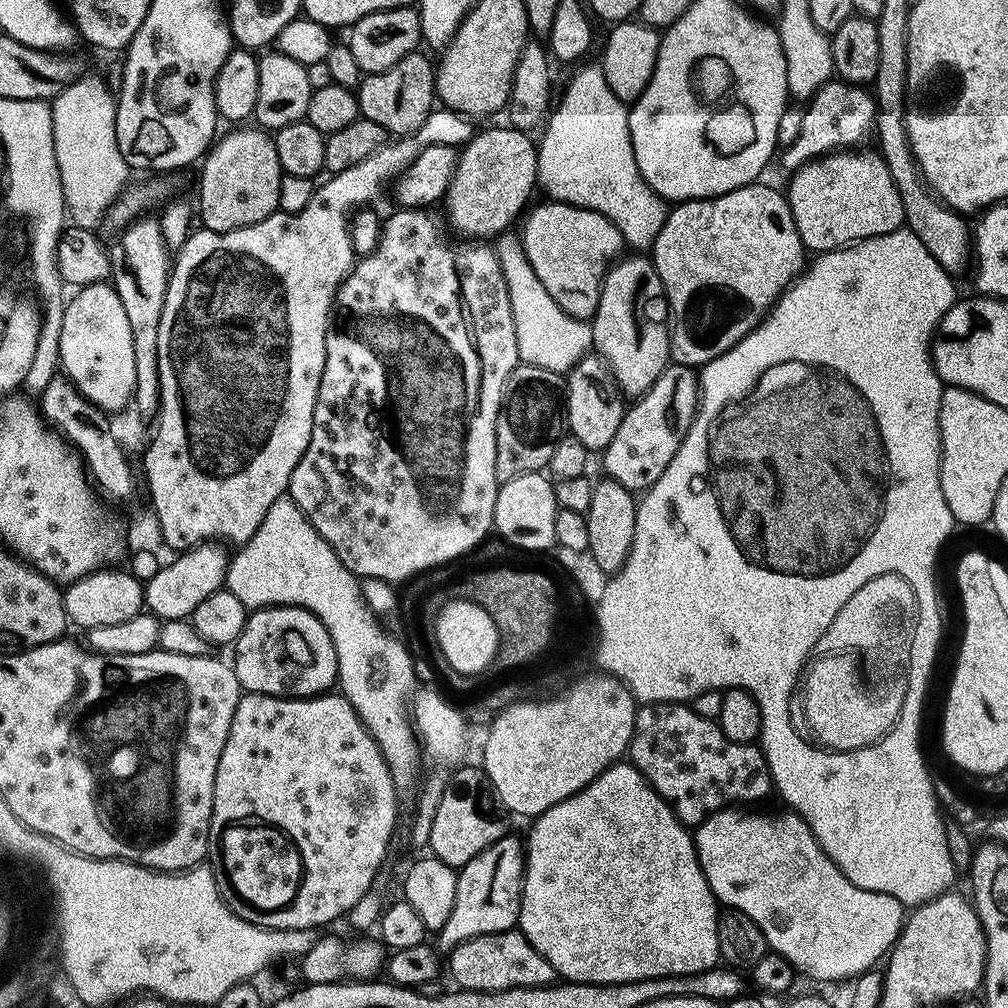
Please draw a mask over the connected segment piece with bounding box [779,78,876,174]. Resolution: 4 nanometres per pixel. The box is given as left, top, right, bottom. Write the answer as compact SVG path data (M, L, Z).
M833 78L812 95L811 100L807 101L802 118L802 131L798 133L798 138L789 148L783 149L779 153L780 164L788 174L801 168L803 164L809 164L811 160L817 160L819 156L827 156L829 152L841 150L856 150L861 147L864 139L873 135L876 127L876 98L867 87L858 84L848 84L845 80Z

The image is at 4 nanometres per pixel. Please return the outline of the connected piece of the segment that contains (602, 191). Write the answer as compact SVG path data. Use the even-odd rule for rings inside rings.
M599 63L588 64L585 68L578 69L569 78L568 89L565 90L560 105L558 104L559 100L543 125L544 137L539 137L536 150L536 179L542 192L544 188L545 194L548 195L545 197L602 214L620 231L629 249L651 249L652 243L662 230L670 208L644 181L638 170L628 125L629 105L619 100L614 90L610 90L604 77L603 67Z

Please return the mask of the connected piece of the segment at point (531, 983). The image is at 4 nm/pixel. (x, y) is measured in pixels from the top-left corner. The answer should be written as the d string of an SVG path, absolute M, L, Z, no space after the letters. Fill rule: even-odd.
M509 930L482 934L464 940L457 948L451 949L446 968L452 971L459 987L465 992L501 992L511 988L542 988L557 979L554 966L530 946L523 932Z

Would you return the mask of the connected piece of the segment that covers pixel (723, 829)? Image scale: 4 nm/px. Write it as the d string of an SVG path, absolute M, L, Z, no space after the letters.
M726 806L721 812L715 812L713 816L706 817L695 829L696 857L704 871L706 882L716 896L717 901L724 908L733 908L742 914L746 914L746 918L750 918L756 923L758 930L762 930L769 949L784 958L793 971L801 977L804 975L809 976L812 980L845 980L845 982L848 982L862 975L863 972L875 969L879 965L876 963L879 960L881 963L891 952L892 945L895 944L900 932L904 929L906 905L890 894L871 892L865 888L860 888L850 878L846 878L846 874L842 869L824 852L824 848L816 840L815 834L808 829L808 823L802 817L797 816L795 812L783 810L784 812L778 813L777 816L763 816L760 812L752 811L756 810L741 810L736 806Z

